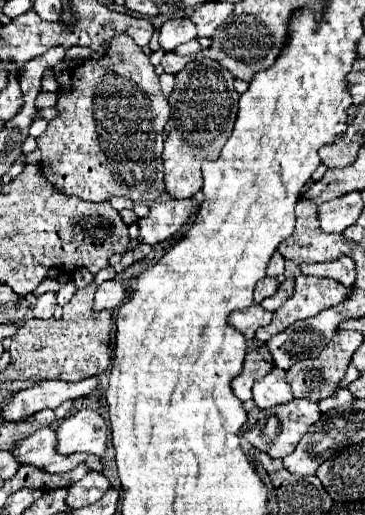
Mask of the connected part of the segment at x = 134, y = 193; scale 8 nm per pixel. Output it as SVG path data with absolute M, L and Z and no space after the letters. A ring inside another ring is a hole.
M118 34L110 44L110 54L100 60L84 60L72 72L72 90L60 92L56 108L60 116L54 118L46 132L36 138L42 150L40 168L46 180L62 194L78 196L90 202L106 202L112 196L124 196L132 202L154 202L164 194L164 168L162 168L162 130L168 122L168 100L160 92L158 76L136 42Z

